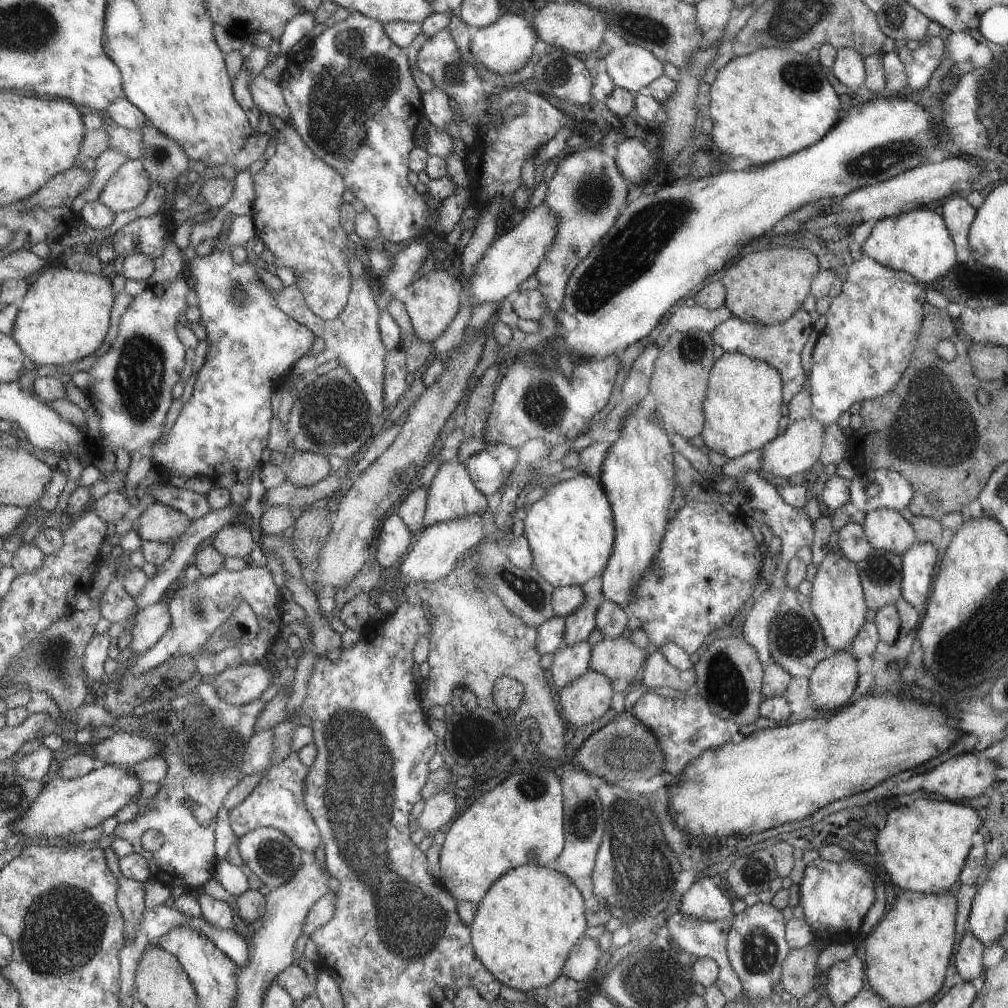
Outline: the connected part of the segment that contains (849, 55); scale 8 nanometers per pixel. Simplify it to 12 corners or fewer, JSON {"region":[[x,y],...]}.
{"region":[[852,50],[837,52],[831,74],[846,88],[864,85],[865,64]]}

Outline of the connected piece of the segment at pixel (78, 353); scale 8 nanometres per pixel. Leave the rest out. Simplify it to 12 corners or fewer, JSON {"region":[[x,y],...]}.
{"region":[[49,266],[14,339],[38,365],[100,353],[116,304],[102,272]]}

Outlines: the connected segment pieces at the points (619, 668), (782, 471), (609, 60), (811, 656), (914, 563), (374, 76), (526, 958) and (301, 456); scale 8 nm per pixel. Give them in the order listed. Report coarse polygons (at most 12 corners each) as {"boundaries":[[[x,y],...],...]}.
{"boundaries":[[[622,635],[592,648],[589,670],[625,693],[644,667],[644,648]],[[791,422],[762,448],[758,473],[790,478],[812,469],[822,422]],[[629,43],[603,60],[615,87],[640,93],[664,74],[650,50]],[[786,589],[770,624],[771,663],[809,678],[827,647],[818,620]],[[936,548],[902,556],[901,599],[919,610],[932,586]],[[382,21],[289,55],[291,124],[401,244],[425,96]],[[548,866],[502,874],[472,946],[520,991],[561,976],[587,930],[576,884]],[[297,452],[288,482],[308,488],[329,478],[330,458]]]}

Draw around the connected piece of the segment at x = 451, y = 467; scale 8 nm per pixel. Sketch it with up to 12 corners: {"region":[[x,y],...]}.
{"region":[[464,463],[442,464],[431,484],[425,529],[480,516],[487,496]]}

